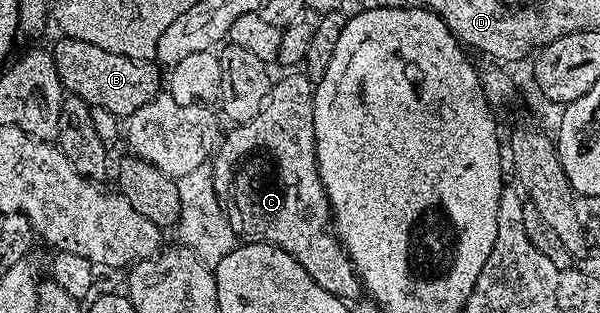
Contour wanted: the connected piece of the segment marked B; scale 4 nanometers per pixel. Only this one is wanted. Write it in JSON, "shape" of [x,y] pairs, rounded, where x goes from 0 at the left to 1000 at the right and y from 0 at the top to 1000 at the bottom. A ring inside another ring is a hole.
{"shape":[[[110,118],[100,128],[100,137],[88,150],[88,173],[107,294],[135,310],[135,323],[142,323],[150,342],[182,348],[182,361],[213,374],[267,300],[267,217],[257,198],[202,182],[195,169],[167,157],[162,144],[148,144],[148,131]]]}

